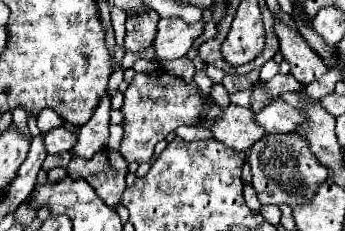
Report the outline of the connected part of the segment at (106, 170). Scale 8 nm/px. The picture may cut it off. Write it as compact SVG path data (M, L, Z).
M104 148L90 160L72 158L68 164L70 178L84 178L104 200L106 206L118 208L122 192L126 190L128 162L118 150Z

